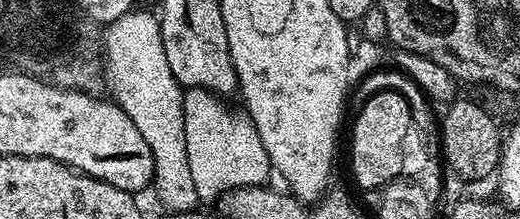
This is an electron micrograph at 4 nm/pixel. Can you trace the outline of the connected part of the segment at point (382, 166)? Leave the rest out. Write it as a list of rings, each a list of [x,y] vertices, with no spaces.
[[[384,91],[372,94],[361,103],[362,110],[350,133],[350,173],[362,191],[369,191],[387,185],[403,168],[402,144],[406,141],[406,132],[411,132],[412,122],[404,95]]]

